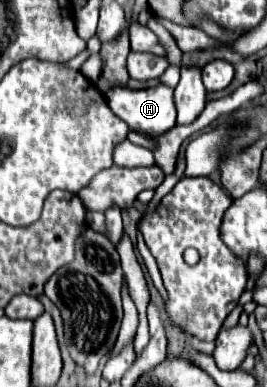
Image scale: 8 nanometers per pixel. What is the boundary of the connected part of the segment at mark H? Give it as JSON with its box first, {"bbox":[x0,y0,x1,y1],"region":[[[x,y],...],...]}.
{"bbox":[106,83,176,135],"region":[[[158,83],[150,89],[128,89],[116,87],[106,93],[106,103],[116,117],[124,119],[132,131],[144,131],[148,135],[162,135],[164,131],[176,125],[176,107],[174,107],[174,89]]]}

